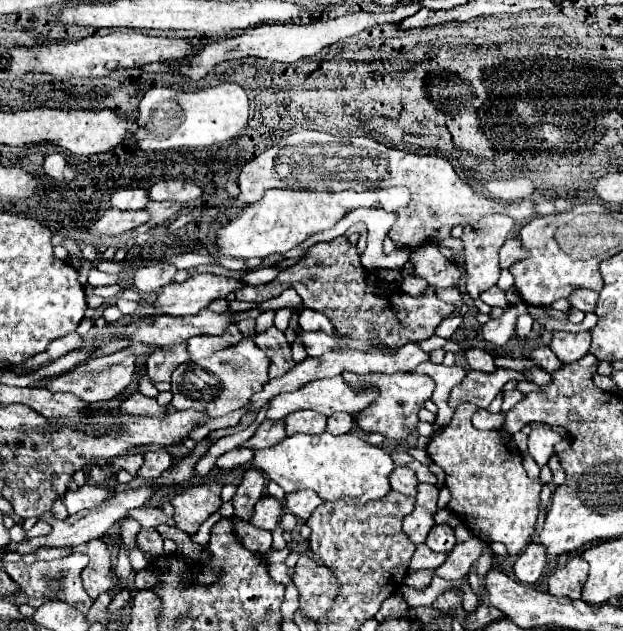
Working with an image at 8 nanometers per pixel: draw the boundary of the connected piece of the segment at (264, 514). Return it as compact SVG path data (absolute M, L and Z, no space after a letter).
M263 495L263 497L257 501L255 513L253 513L253 517L251 517L249 523L253 523L253 525L259 527L259 529L273 531L273 529L279 525L281 511L283 511L283 503L281 503L281 501L277 501L277 499L271 497L271 495Z

